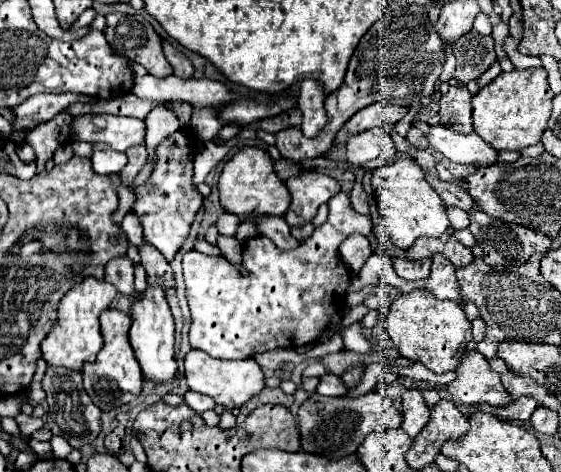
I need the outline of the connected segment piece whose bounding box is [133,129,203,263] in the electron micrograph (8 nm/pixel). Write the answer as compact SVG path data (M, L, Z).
M179 129L169 139L165 139L157 149L155 171L149 181L137 189L137 201L133 211L139 215L145 229L145 239L171 263L175 253L185 243L191 223L203 205L201 193L193 187L193 155L195 147L187 139L187 131Z

